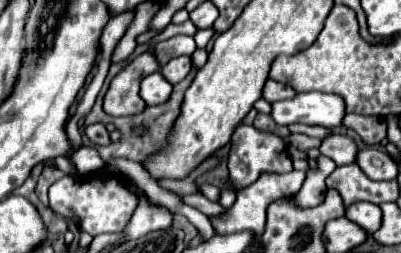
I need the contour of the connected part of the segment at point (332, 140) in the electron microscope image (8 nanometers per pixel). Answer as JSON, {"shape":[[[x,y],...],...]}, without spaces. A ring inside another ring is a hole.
{"shape":[[[327,135],[321,139],[321,147],[319,151],[327,157],[331,157],[337,165],[349,165],[349,163],[355,163],[355,157],[357,157],[357,145],[351,137],[347,135]]]}

